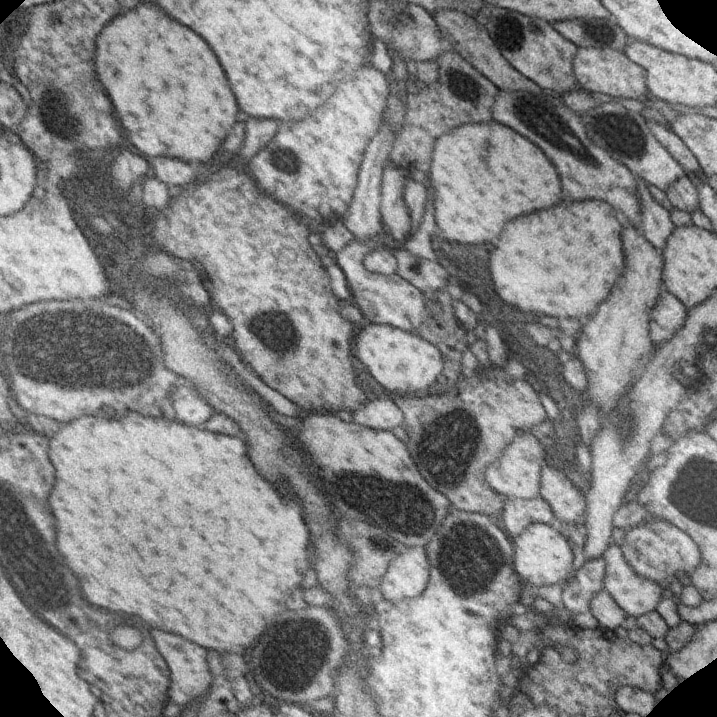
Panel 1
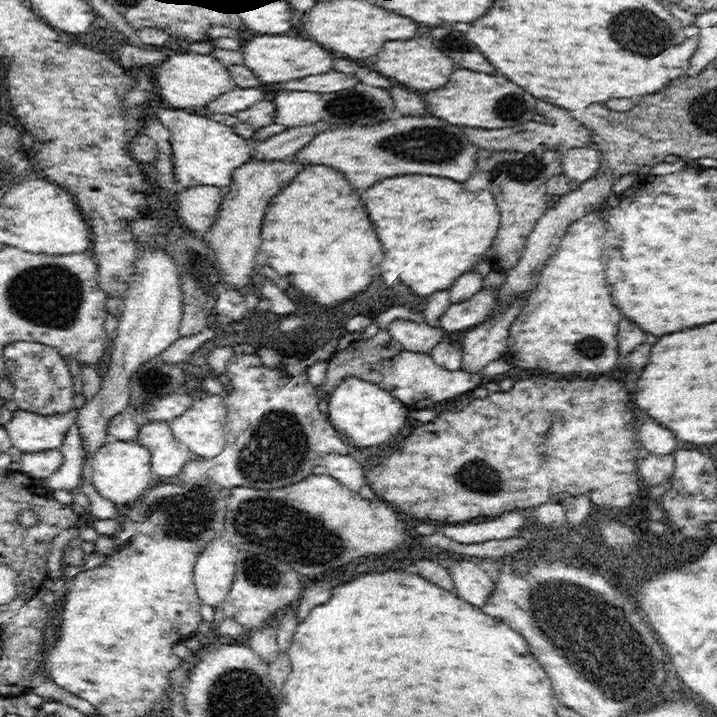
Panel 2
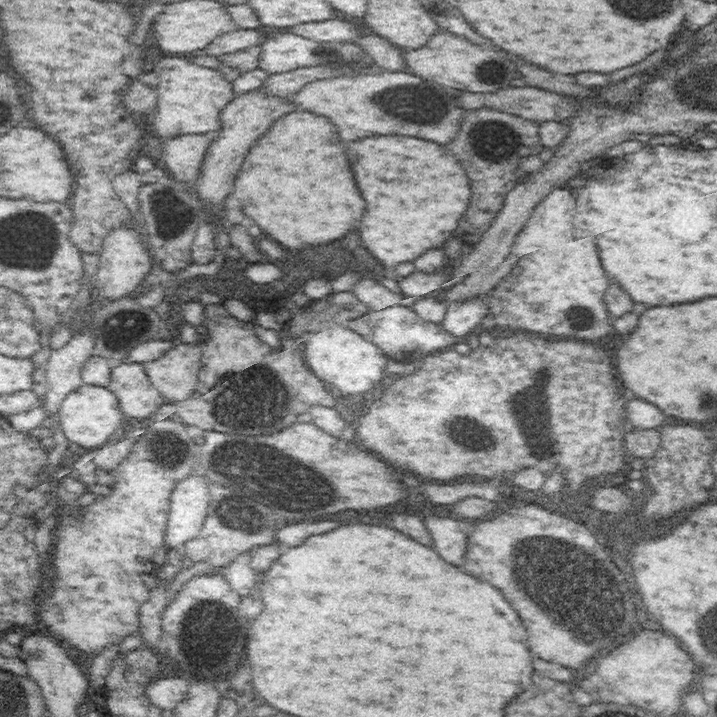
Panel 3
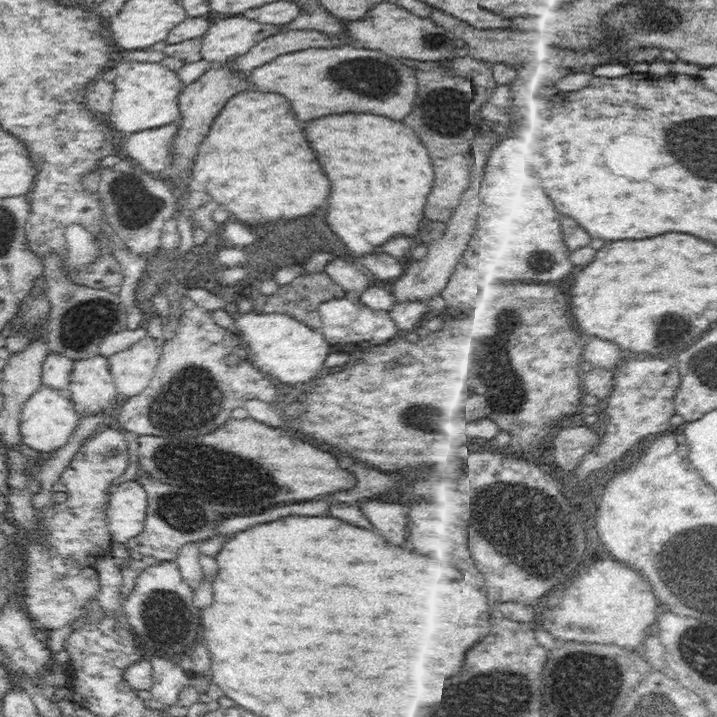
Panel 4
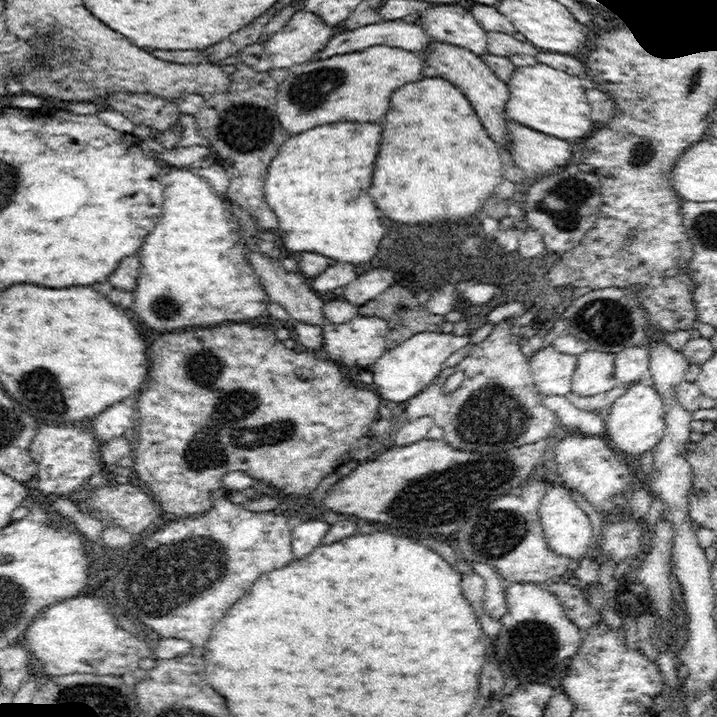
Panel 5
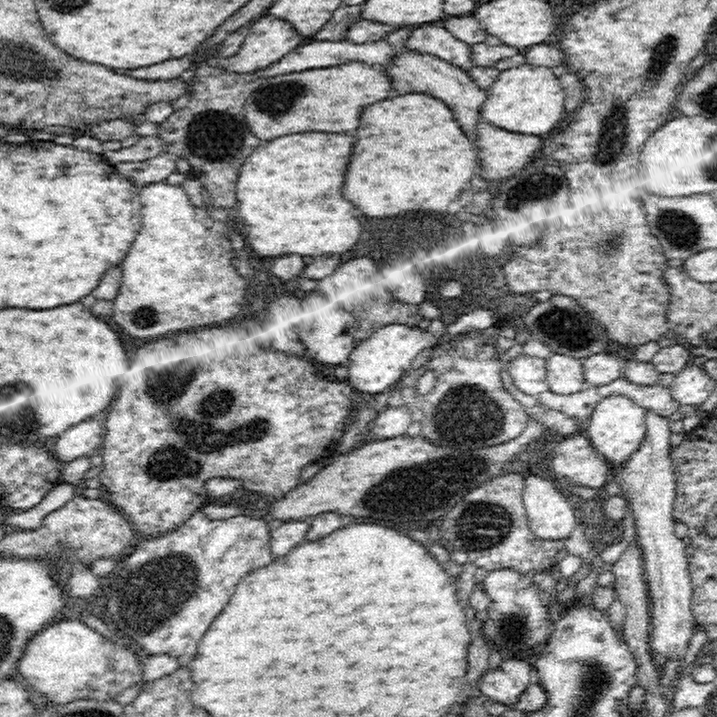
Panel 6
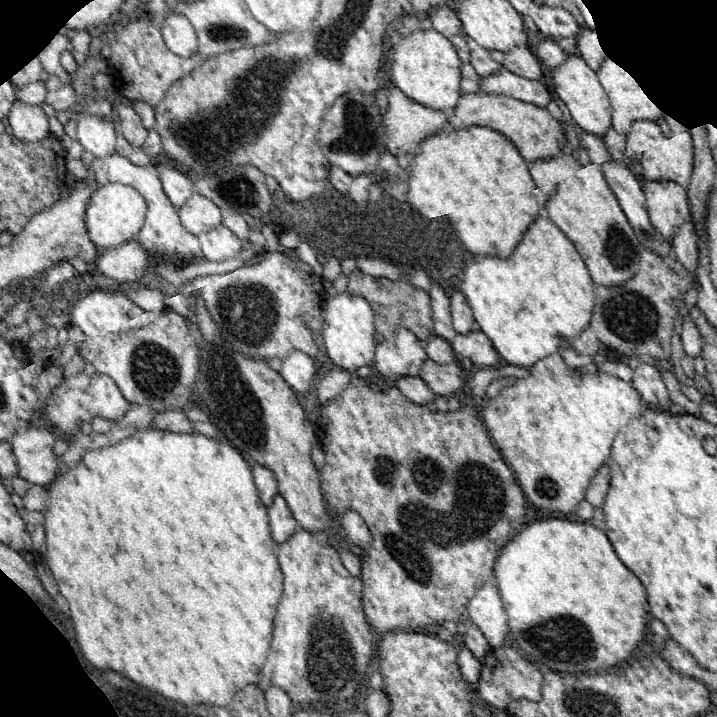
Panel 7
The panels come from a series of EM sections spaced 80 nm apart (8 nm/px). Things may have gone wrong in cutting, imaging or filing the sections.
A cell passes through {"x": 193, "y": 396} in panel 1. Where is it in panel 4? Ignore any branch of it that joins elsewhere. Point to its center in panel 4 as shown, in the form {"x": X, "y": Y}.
{"x": 389, "y": 519}

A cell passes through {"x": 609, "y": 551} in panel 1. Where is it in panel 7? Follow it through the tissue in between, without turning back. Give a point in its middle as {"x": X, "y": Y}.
{"x": 98, "y": 137}

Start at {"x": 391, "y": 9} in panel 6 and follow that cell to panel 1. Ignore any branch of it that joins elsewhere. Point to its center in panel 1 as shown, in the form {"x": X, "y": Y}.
{"x": 715, "y": 148}

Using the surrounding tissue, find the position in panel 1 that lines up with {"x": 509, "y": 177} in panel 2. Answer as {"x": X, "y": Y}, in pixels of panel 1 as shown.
{"x": 464, "y": 100}

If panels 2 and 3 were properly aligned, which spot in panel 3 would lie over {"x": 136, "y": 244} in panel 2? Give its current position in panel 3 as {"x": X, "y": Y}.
{"x": 117, "y": 194}

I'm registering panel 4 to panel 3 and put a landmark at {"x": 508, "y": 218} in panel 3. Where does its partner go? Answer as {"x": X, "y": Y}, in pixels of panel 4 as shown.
{"x": 472, "y": 192}

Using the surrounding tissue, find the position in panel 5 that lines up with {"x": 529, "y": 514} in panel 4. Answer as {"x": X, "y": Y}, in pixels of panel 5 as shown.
{"x": 171, "y": 562}

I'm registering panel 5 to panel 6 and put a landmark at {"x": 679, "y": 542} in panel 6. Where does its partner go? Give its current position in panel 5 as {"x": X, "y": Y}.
{"x": 704, "y": 550}

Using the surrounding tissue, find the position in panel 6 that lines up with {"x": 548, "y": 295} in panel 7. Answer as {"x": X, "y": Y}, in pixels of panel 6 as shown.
{"x": 285, "y": 185}

